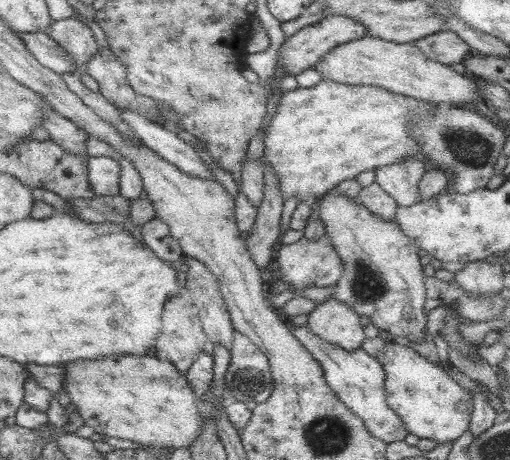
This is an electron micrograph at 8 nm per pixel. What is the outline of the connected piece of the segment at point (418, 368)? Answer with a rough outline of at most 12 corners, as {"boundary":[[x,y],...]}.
{"boundary":[[390,341],[376,358],[386,404],[440,444],[469,430],[473,395]]}

